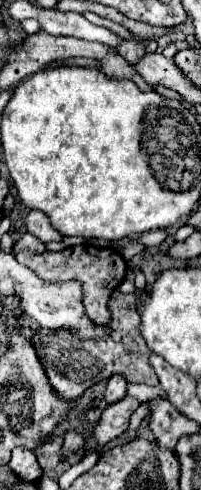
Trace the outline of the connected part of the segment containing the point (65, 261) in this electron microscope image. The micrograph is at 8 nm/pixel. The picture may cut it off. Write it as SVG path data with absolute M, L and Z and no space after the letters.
M80 244L72 248L64 248L60 252L42 252L42 254L32 254L32 252L20 252L18 260L22 260L24 266L32 268L42 280L80 280L84 282L84 292L90 296L90 318L94 318L96 324L108 324L110 322L110 308L108 300L110 294L120 286L120 282L126 276L128 264L126 260L118 254L114 248L98 248L90 244Z

